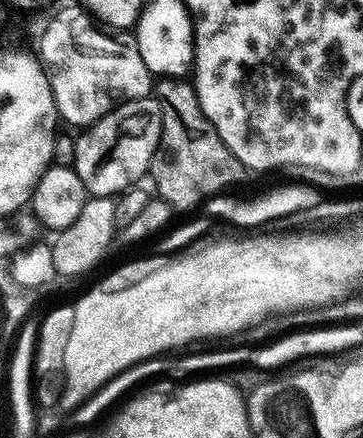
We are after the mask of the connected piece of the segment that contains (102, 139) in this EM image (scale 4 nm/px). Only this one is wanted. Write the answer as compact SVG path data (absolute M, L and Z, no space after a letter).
M155 95L143 96L137 100L126 100L111 108L98 122L88 125L75 137L76 163L74 165L78 178L82 178L82 186L86 186L89 197L111 196L113 198L149 175L156 147L160 145L160 135L164 129L164 108Z

